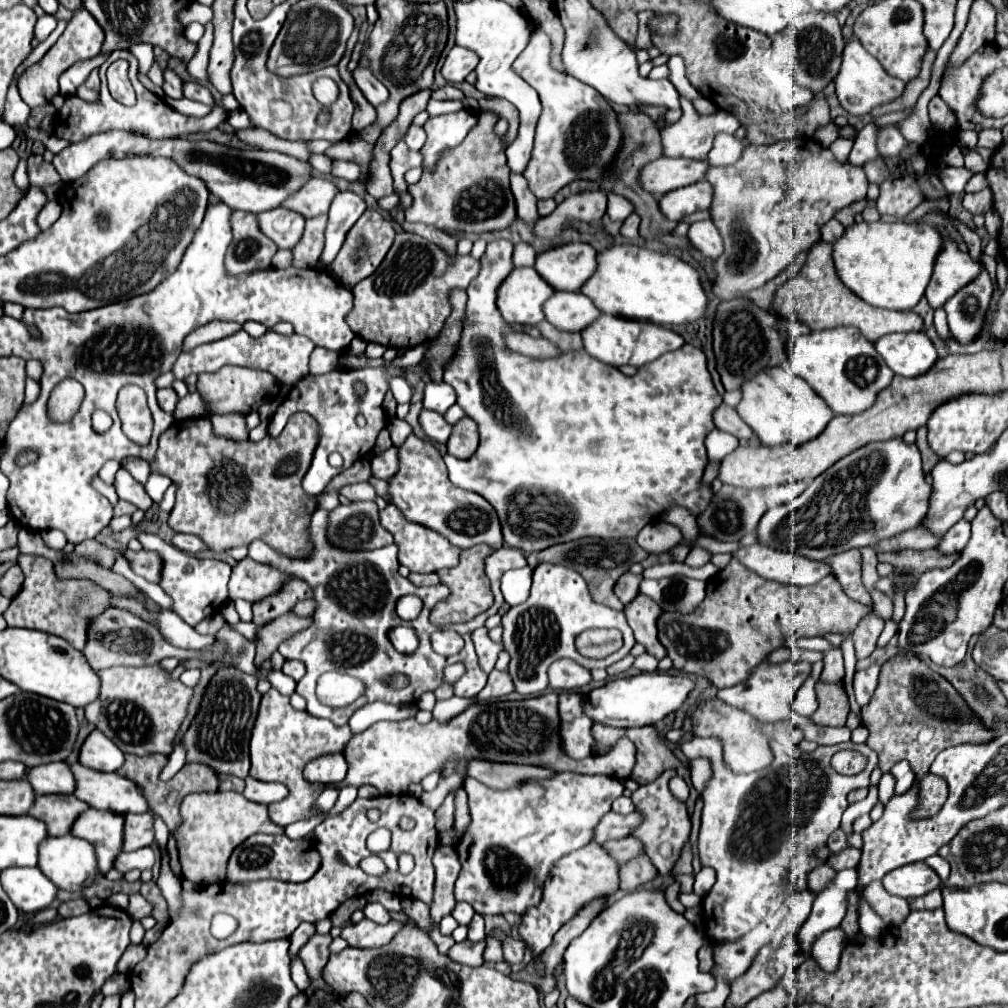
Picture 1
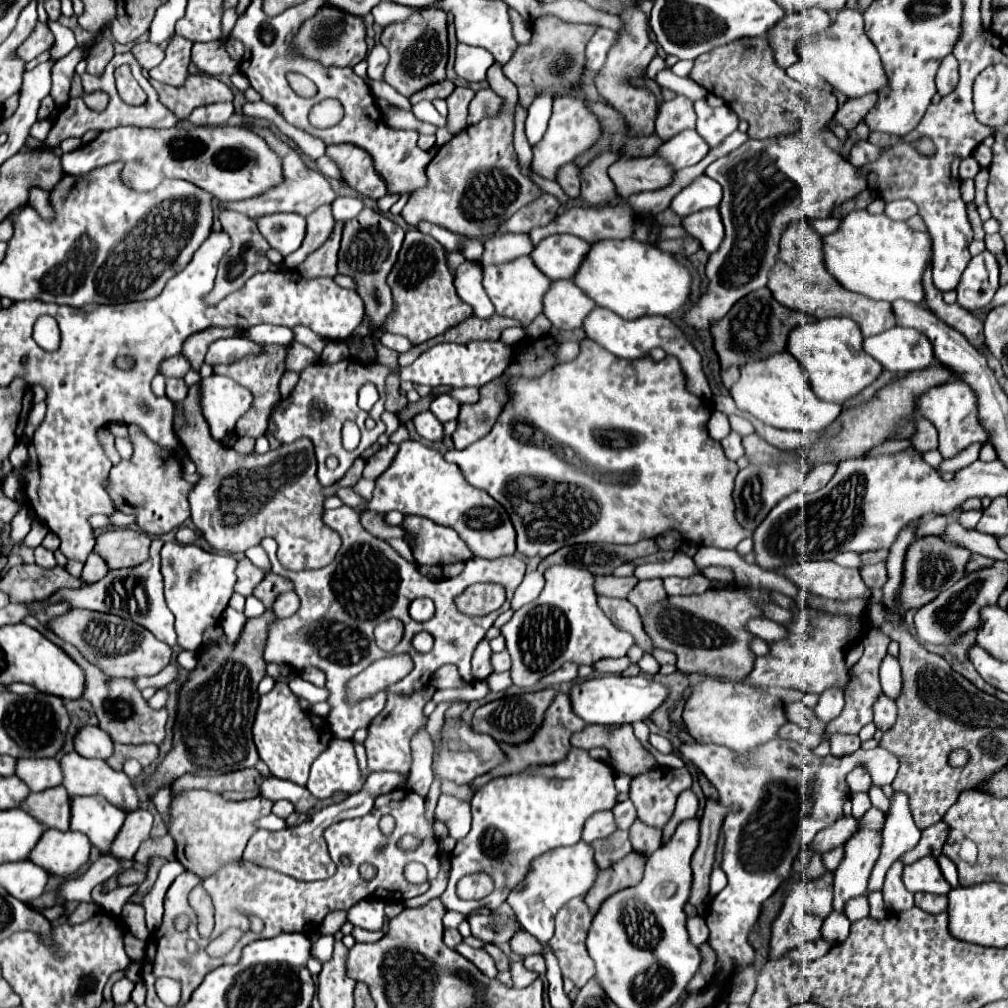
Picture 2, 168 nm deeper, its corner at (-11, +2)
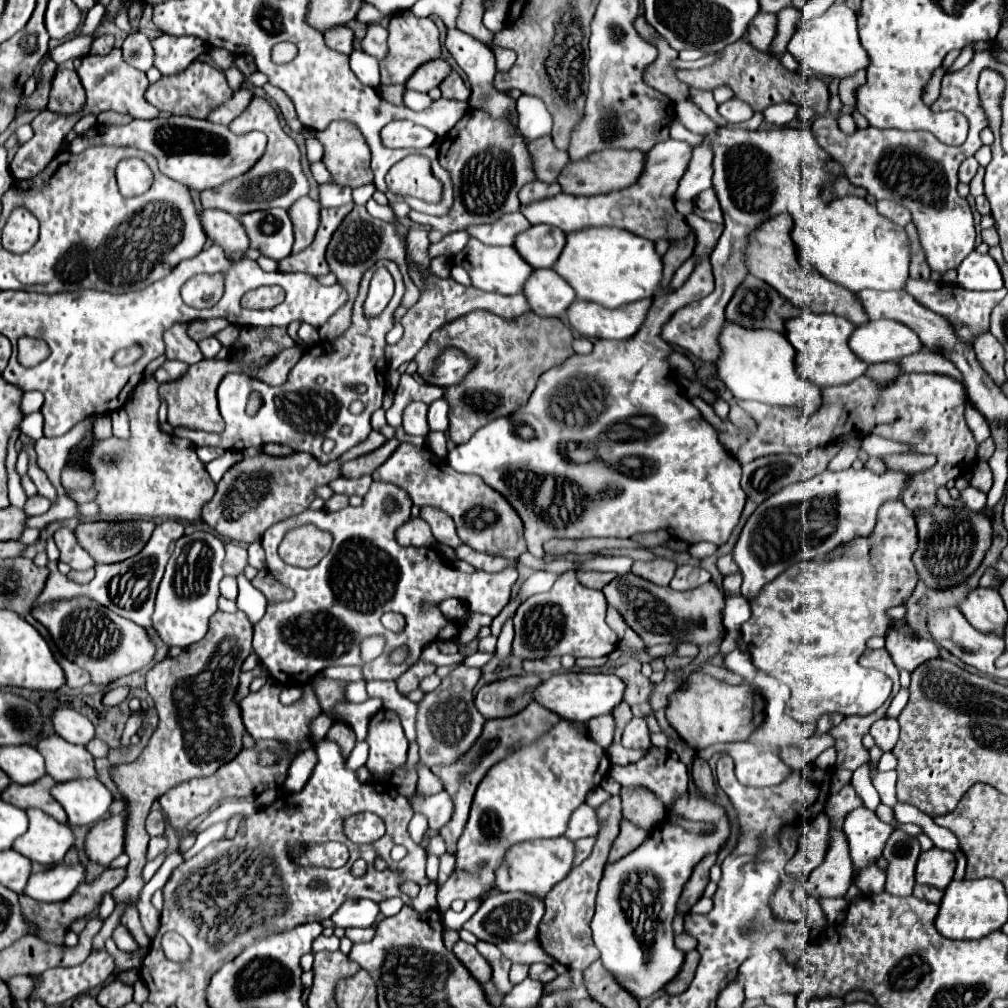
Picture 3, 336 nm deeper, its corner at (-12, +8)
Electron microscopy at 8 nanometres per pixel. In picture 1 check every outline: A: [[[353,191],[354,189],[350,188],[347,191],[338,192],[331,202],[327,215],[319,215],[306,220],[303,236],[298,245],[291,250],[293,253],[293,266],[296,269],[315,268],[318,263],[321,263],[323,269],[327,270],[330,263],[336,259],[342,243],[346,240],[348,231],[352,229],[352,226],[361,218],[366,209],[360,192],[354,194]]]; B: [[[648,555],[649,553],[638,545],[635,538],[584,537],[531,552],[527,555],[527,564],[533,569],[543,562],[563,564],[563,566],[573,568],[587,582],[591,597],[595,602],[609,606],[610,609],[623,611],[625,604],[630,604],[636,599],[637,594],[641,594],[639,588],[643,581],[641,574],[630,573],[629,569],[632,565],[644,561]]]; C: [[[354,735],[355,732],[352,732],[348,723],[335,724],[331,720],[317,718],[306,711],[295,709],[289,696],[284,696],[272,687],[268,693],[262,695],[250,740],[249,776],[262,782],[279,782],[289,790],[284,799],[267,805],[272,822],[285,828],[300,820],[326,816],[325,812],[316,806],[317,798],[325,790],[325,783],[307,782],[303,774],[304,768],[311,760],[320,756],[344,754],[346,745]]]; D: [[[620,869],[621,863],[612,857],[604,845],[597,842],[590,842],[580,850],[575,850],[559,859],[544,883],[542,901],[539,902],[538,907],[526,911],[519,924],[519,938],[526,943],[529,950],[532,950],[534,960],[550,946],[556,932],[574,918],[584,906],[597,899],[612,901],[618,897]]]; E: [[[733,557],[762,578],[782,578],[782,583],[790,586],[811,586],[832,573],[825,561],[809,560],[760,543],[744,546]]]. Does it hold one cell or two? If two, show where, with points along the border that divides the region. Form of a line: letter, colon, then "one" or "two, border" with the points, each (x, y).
A: two, border (327, 215), (324, 247), (319, 256), (319, 262)
B: two, border (628, 572), (623, 573), (613, 585), (613, 592), (624, 604)
C: one
D: one
E: one

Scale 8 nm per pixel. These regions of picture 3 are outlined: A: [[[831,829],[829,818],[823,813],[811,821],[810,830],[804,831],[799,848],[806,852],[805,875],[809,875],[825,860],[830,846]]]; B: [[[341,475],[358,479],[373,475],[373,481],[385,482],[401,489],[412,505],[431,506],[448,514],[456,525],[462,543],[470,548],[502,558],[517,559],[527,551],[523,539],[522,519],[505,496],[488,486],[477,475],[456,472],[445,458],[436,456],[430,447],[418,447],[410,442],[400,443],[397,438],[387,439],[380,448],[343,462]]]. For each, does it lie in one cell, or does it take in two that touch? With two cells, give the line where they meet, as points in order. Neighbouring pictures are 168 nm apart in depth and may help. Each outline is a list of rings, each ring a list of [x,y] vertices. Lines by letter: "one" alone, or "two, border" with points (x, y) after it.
A: one
B: two, border (400, 443), (386, 459), (373, 474)

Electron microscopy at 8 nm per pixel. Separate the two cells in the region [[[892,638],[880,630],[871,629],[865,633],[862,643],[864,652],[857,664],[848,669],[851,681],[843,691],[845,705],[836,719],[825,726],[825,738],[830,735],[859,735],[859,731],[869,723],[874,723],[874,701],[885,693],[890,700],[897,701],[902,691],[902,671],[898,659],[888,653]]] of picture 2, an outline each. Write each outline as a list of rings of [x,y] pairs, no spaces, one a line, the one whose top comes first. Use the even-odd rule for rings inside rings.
[[[871,629],[865,633],[862,639],[865,649],[861,659],[857,664],[848,669],[851,681],[849,681],[848,687],[843,691],[845,705],[841,715],[825,726],[825,738],[836,734],[859,735],[859,731],[865,725],[874,723],[874,701],[878,700],[878,696],[882,696],[880,666],[883,663],[883,659],[886,658],[888,653],[887,646],[889,646],[891,640],[890,636],[887,636],[880,630]]]
[[[889,653],[880,666],[880,683],[882,693],[890,700],[897,701],[902,691],[902,671],[898,659]]]

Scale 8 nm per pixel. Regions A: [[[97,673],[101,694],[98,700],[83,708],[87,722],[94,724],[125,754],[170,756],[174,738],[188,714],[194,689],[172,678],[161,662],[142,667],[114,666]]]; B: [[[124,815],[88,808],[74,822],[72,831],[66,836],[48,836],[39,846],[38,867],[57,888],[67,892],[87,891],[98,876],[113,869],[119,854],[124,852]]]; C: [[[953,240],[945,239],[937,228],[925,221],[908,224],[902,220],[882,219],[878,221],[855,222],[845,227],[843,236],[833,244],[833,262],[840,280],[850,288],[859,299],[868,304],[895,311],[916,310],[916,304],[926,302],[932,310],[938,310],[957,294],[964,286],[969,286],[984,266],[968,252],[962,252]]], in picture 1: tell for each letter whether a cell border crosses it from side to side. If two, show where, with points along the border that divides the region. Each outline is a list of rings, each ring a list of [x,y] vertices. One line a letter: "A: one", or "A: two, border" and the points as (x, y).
A: one
B: two, border (71, 832), (73, 835), (86, 839), (93, 846), (98, 869), (103, 874)
C: two, border (947, 239), (935, 258), (931, 278), (924, 290), (924, 299)

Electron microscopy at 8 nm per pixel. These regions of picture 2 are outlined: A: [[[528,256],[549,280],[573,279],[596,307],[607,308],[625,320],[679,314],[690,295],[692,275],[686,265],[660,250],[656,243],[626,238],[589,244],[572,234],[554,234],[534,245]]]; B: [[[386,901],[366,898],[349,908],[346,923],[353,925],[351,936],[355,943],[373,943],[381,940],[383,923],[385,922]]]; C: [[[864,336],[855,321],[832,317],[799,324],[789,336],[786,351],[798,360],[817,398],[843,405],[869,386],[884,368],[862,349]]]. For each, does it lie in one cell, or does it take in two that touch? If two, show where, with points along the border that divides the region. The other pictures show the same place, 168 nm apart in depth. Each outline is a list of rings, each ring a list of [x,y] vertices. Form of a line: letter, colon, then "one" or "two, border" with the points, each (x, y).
A: two, border (590, 244), (583, 261), (573, 278)
B: two, border (353, 927), (367, 929), (381, 930)
C: one

